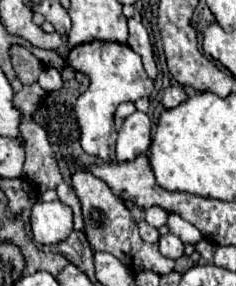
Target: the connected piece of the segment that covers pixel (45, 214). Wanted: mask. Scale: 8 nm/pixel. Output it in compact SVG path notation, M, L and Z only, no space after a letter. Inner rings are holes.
M37 202L31 212L33 238L39 244L57 244L65 240L73 230L71 208L55 202Z

